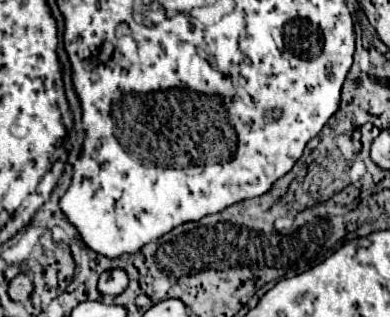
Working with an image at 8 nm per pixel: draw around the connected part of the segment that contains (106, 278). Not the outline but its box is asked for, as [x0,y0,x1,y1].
[99,269,129,295]

